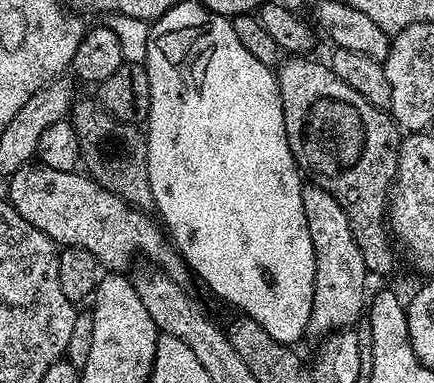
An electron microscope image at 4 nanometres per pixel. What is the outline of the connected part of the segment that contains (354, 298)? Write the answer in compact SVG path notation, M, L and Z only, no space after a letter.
M313 182L303 183L302 201L304 218L316 258L316 278L308 332L311 337L314 335L318 336L317 338L325 338L331 332L346 330L357 325L368 300L368 291L366 292L368 273L364 254L360 246L356 246L350 219L348 214L344 214L340 202L336 202L336 198L328 194L328 190Z

